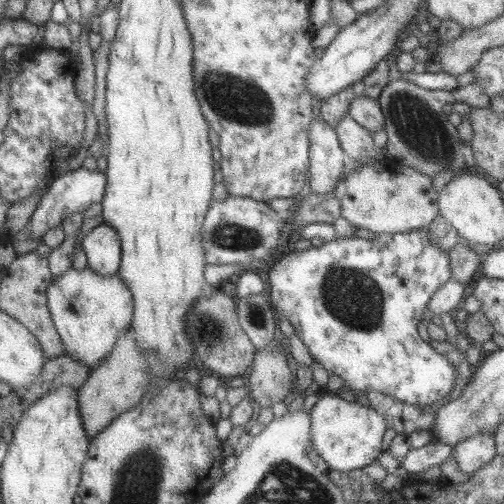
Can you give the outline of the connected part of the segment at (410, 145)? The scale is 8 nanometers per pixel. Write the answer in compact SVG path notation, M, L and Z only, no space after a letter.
M403 79L389 81L377 98L382 114L382 128L387 137L386 159L413 167L431 178L448 168L452 169L453 176L461 171L477 171L469 142L459 138L455 126L449 122L442 108L453 102L464 102L469 107L485 107L489 105L489 100L485 91L475 82L458 85L457 89L448 91L419 88Z

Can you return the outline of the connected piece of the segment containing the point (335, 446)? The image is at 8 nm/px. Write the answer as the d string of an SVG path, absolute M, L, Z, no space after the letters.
M321 396L309 413L312 448L329 468L341 472L362 469L382 453L381 442L386 422L371 407L347 402L337 396Z

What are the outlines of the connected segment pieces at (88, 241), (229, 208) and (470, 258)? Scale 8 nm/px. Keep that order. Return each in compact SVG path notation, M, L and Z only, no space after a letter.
M105 222L91 228L81 240L86 266L95 274L116 274L121 261L121 246L117 231Z
M229 194L223 200L211 200L201 229L202 250L204 260L209 265L238 264L247 265L267 257L271 249L275 249L278 237L281 237L281 227L284 215L275 212L264 202L253 200L249 197L234 197Z
M459 237L455 247L448 252L451 281L464 285L476 278L480 264L479 254L467 249L466 244L469 245L469 241Z

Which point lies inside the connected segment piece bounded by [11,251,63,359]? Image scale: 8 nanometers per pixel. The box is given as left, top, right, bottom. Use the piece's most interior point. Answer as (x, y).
(28, 293)

